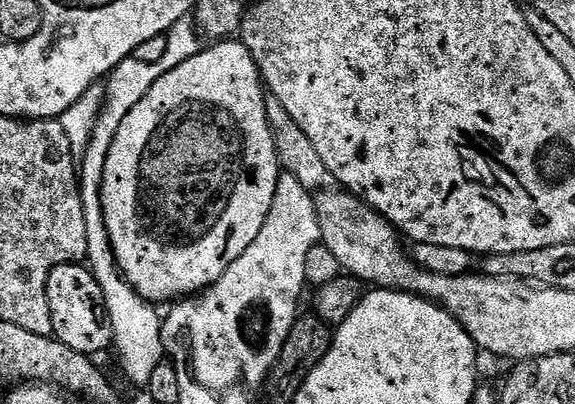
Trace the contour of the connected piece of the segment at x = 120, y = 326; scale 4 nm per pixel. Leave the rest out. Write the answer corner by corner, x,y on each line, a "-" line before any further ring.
190,17
177,20
177,24
172,26
167,34
167,51
165,56
161,56
161,60
157,60
157,64
145,64
145,60
137,60
133,56
127,58
121,64
117,64
117,68
111,71
105,79
105,93
103,95
103,111
99,114
97,124
93,128
93,136
89,136
89,148
85,148
85,152
78,161
77,169
79,172
79,191
81,192
81,208
85,208
85,236
89,239
89,248
87,249
86,265
89,267
92,276
97,280
97,284
101,284
101,292
105,296
105,308
109,312
109,320
111,327
115,333
113,343
114,353
119,353
119,366
123,369
123,374
139,388
145,388
149,384
149,379
153,376
153,371
157,369
157,364
165,361
163,353
163,318
158,314
156,307
137,293
124,278
123,273
119,270
119,265
115,259
115,254
111,251
111,242
107,239
107,229
103,223
103,181
105,180
105,160
109,156
109,148
113,148
113,136
117,136
117,128
121,128
121,120
125,120
125,116
129,116
129,112
133,112
133,108
137,108
137,104
141,104
141,100
145,100
145,96
149,92
149,88
153,88
153,84
157,84
157,80
161,80
161,76
165,76
165,72
173,72
173,68
177,68
177,64
185,64
185,60
189,60
193,56
197,56
201,49
201,35
195,28
194,21

